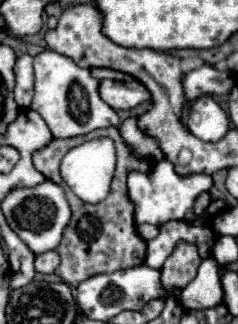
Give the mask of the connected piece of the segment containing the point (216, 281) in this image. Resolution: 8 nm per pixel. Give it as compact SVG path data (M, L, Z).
M208 258L200 264L196 280L192 280L184 290L180 304L184 308L212 308L222 302L222 284L220 284L220 266L214 258Z

